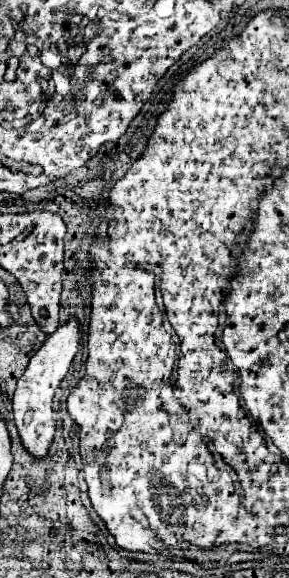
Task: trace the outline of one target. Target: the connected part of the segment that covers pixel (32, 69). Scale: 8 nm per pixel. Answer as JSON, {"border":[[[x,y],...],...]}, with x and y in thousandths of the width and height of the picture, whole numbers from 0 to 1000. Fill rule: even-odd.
{"border":[[[104,95],[93,99],[93,102],[73,102],[66,116],[76,116],[66,119],[66,138],[69,142],[104,142],[111,145],[128,144],[125,131],[128,128],[138,128],[145,119],[145,109],[138,104],[138,99],[128,97],[121,100],[107,99]],[[118,106],[118,107],[114,107]],[[121,130],[121,138],[118,138]],[[114,135],[114,140],[111,140]]]}

